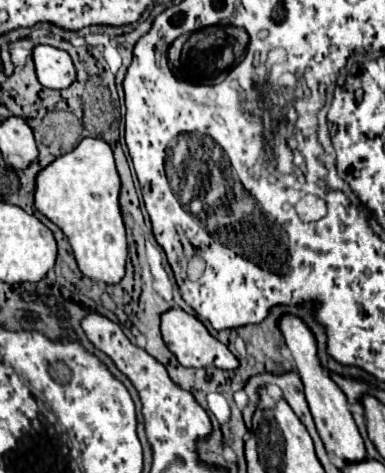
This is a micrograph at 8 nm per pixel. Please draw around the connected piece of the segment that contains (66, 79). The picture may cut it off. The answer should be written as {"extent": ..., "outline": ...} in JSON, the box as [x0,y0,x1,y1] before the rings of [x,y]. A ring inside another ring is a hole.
{"extent":[32,46,76,90],"outline":[[[36,46],[32,50],[32,60],[36,68],[36,76],[42,86],[62,90],[68,88],[74,78],[76,70],[68,56],[68,52],[52,48],[52,46]]]}

